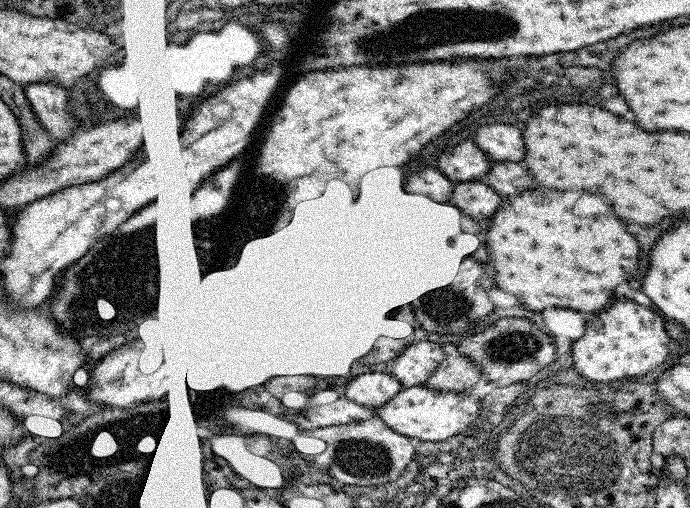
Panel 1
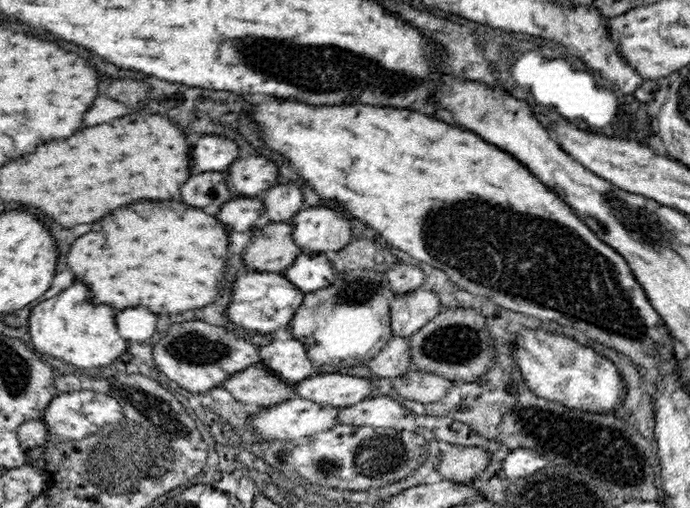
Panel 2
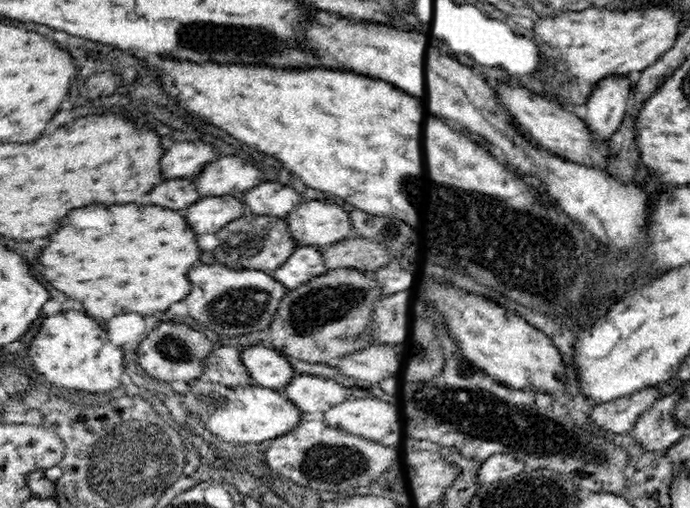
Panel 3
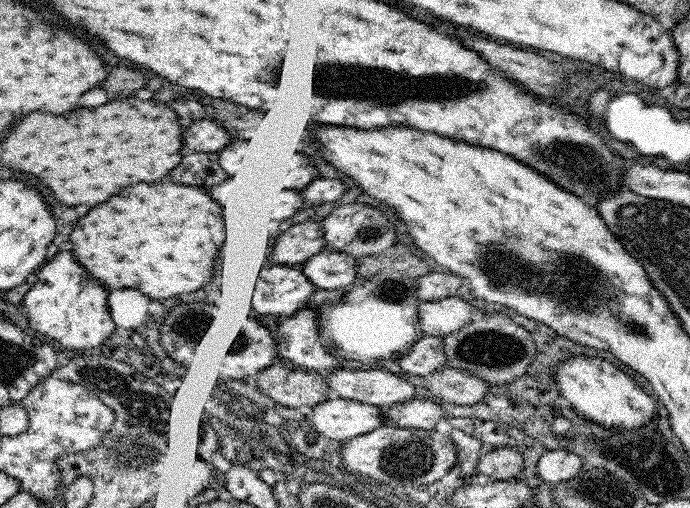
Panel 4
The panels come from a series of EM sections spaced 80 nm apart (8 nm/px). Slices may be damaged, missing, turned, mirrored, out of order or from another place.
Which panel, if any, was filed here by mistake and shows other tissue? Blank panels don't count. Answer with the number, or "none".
none

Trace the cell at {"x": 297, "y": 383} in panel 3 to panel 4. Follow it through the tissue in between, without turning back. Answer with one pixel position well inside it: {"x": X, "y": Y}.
{"x": 382, "y": 389}

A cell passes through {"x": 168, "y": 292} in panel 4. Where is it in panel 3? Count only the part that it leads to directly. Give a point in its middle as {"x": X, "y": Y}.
{"x": 130, "y": 260}

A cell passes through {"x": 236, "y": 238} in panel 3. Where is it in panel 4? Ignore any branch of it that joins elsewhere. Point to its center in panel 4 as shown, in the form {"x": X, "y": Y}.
{"x": 302, "y": 242}

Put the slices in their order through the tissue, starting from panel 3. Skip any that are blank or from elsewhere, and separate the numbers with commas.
3, 1, 2, 4

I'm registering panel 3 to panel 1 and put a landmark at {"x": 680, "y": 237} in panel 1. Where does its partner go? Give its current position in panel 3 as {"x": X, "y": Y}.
{"x": 7, "y": 246}

